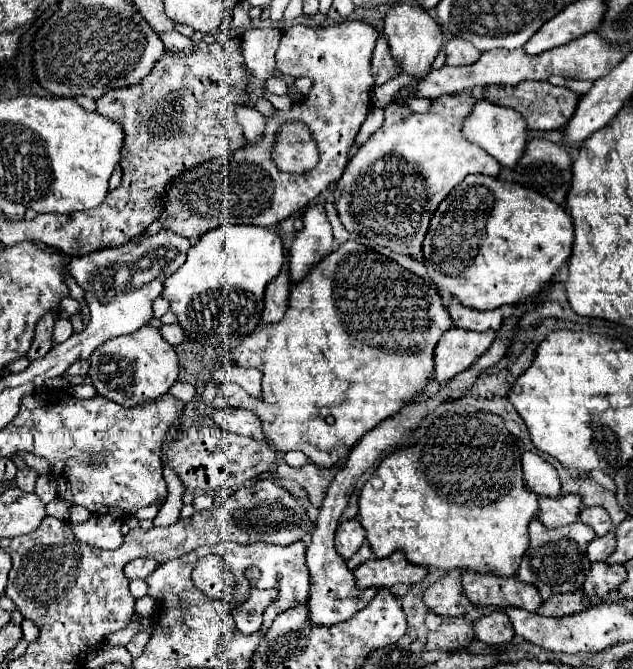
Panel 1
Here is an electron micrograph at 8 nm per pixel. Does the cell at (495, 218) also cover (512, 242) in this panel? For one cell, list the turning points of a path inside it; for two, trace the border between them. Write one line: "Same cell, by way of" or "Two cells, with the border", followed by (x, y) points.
Same cell, by way of (512, 240)

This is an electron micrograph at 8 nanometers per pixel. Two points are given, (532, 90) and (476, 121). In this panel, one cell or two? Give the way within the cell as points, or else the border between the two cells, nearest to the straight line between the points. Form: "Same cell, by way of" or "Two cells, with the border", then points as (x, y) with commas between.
Two cells, with the border (484, 99), (488, 100), (489, 102), (492, 102), (493, 104), (498, 104), (499, 106), (504, 106), (516, 110), (525, 119), (528, 129)

